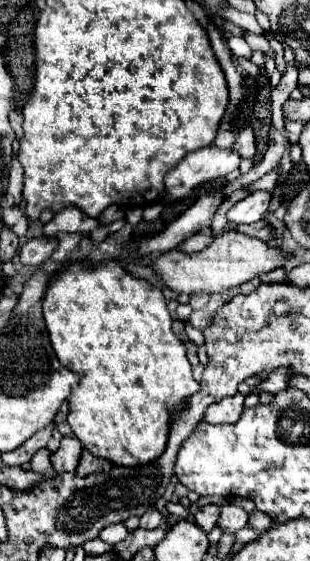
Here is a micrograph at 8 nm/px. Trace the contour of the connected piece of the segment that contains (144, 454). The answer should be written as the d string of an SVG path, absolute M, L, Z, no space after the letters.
M108 261L108 263L98 263L98 265L88 265L88 263L74 263L70 267L68 273L62 273L58 275L56 279L52 279L48 283L48 289L46 289L46 295L44 295L44 301L42 301L42 307L44 307L44 319L46 319L46 327L48 327L48 333L50 333L50 341L52 341L52 347L56 351L56 357L58 361L72 369L74 373L80 375L80 383L78 387L72 389L70 397L68 397L68 403L70 403L70 413L68 413L68 423L72 427L72 433L80 439L82 447L88 449L92 455L96 457L102 457L102 459L108 459L112 461L114 465L124 465L124 467L138 467L138 465L144 465L144 463L150 463L154 459L158 459L164 449L166 449L166 443L168 443L168 433L170 433L170 419L172 419L172 413L178 411L178 409L184 409L184 403L200 391L200 383L194 381L192 377L192 367L186 359L186 347L184 343L172 333L172 319L170 319L170 313L166 309L166 297L162 295L160 289L152 287L148 281L144 279L136 279L132 275L128 275L122 267L122 263L118 261Z

